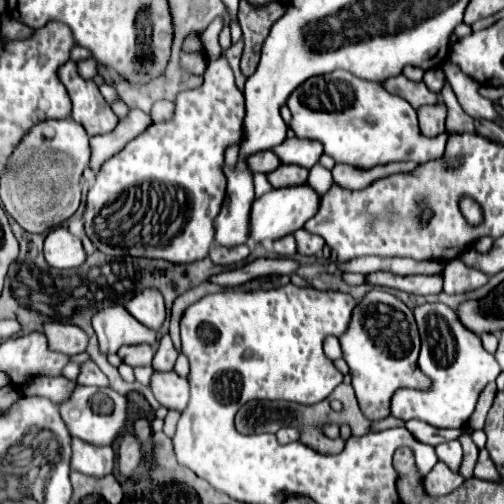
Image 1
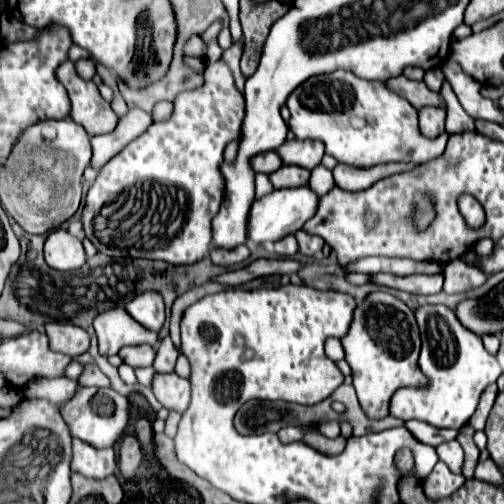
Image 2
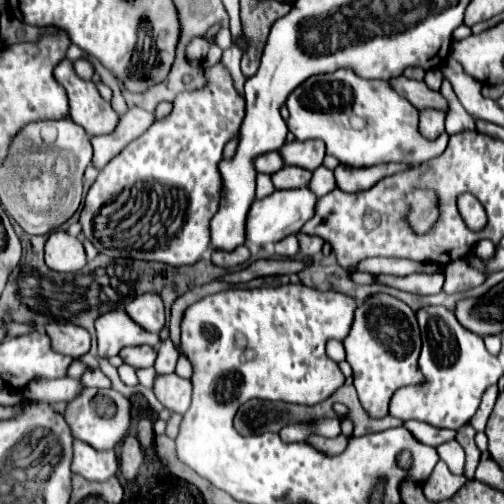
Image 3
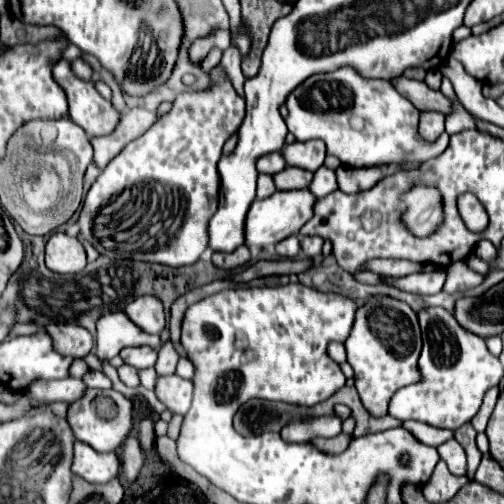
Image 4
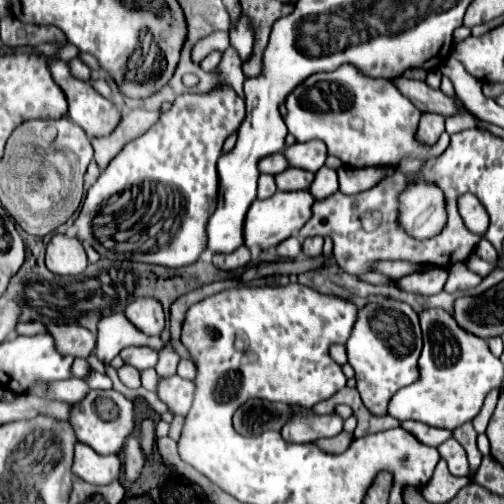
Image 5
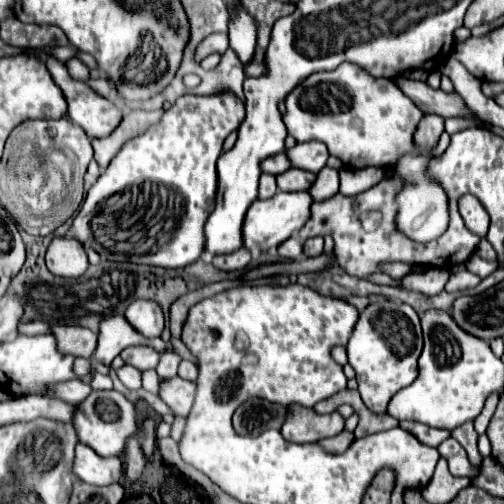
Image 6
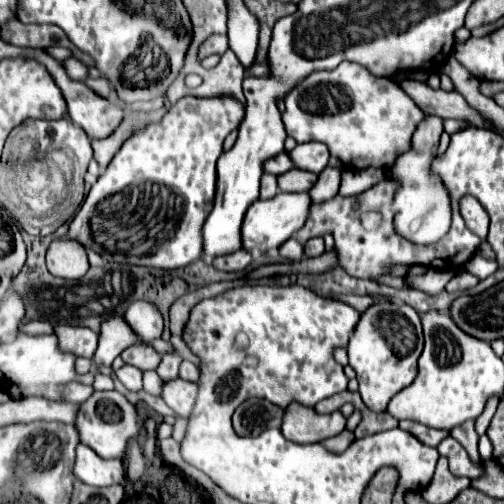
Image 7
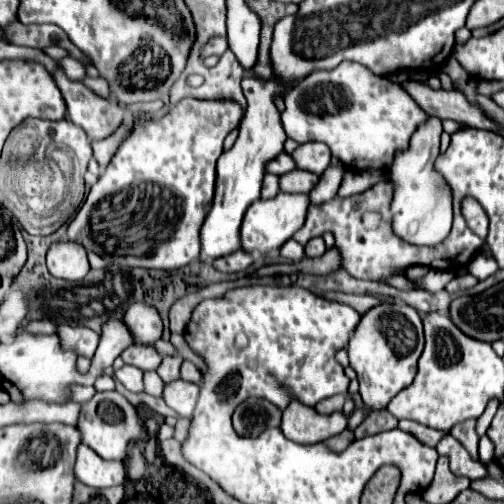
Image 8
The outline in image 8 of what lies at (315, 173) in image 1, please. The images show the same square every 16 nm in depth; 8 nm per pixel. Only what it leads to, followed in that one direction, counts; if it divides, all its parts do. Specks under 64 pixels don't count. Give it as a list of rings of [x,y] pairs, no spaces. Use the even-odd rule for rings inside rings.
[[[342,164],[330,166],[328,172],[324,172],[320,176],[320,188],[316,188],[316,192],[310,194],[310,204],[324,204],[324,202],[332,200],[332,196],[336,196],[338,188],[340,188],[344,172],[346,170],[344,170]]]

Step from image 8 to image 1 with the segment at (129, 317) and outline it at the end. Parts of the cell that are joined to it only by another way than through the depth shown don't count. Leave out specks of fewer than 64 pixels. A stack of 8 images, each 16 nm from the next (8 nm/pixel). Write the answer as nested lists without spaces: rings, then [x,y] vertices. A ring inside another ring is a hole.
[[[144,290],[138,296],[134,296],[128,304],[126,310],[146,328],[158,330],[164,322],[164,300],[158,290]]]

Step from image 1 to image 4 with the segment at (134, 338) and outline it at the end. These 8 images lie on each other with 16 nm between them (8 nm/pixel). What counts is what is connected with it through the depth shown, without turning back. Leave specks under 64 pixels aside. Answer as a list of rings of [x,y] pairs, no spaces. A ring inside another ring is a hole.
[[[112,312],[108,316],[102,316],[96,323],[96,331],[96,356],[100,360],[112,360],[122,348],[128,346],[146,344],[154,350],[162,346],[160,336],[144,336],[144,332],[140,332],[140,328],[136,328],[136,324],[132,324],[128,316],[124,316],[124,312]]]

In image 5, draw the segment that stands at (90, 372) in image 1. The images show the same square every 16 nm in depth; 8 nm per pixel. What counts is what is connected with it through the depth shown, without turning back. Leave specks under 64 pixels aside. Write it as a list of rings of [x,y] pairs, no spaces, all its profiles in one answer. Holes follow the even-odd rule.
[[[94,372],[88,380],[88,386],[90,388],[98,388],[98,390],[106,390],[106,388],[112,388],[112,380],[106,376],[106,374],[100,374],[100,372]]]

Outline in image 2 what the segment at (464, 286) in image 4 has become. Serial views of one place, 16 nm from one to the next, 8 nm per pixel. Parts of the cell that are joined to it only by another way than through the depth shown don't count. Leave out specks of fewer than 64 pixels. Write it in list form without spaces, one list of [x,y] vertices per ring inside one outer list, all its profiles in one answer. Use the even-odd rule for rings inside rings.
[[[452,260],[452,264],[444,266],[444,292],[456,294],[466,292],[486,282],[486,274],[468,266],[464,260]]]

